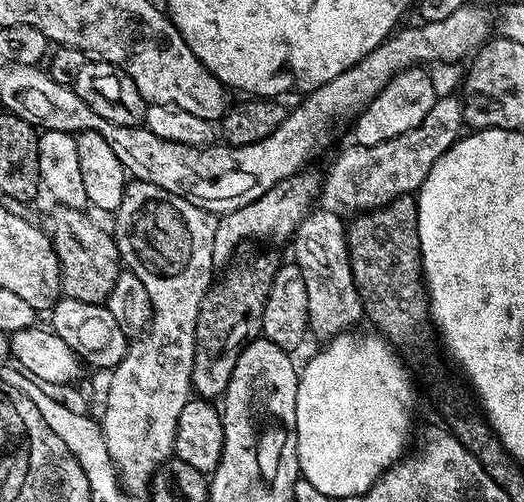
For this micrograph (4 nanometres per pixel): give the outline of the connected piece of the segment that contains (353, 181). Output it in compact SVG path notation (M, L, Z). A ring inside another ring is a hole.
M458 95L440 97L434 102L432 111L424 115L424 123L396 139L388 139L375 145L351 144L334 161L330 174L324 177L320 189L321 208L339 215L361 215L372 209L391 205L398 197L417 194L428 171L464 133L464 107Z

